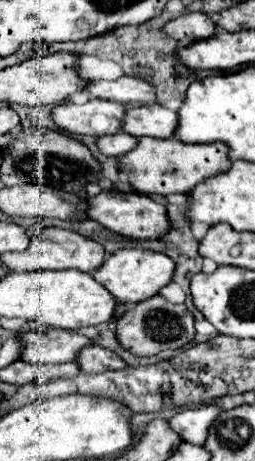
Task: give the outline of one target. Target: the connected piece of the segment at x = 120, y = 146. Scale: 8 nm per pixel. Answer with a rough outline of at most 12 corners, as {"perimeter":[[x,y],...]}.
{"perimeter":[[124,132],[98,138],[104,156],[122,156],[138,140]]}

